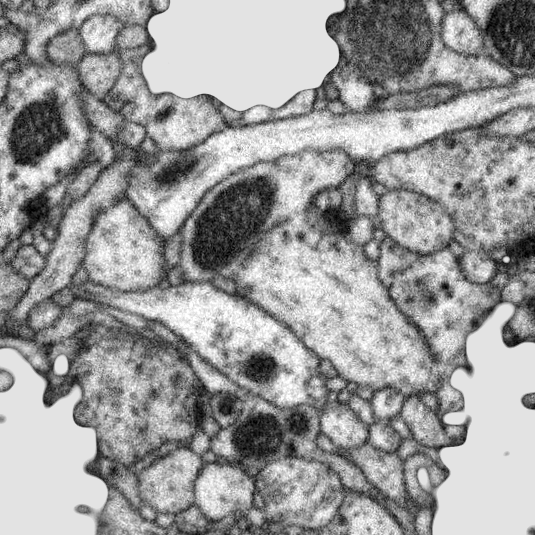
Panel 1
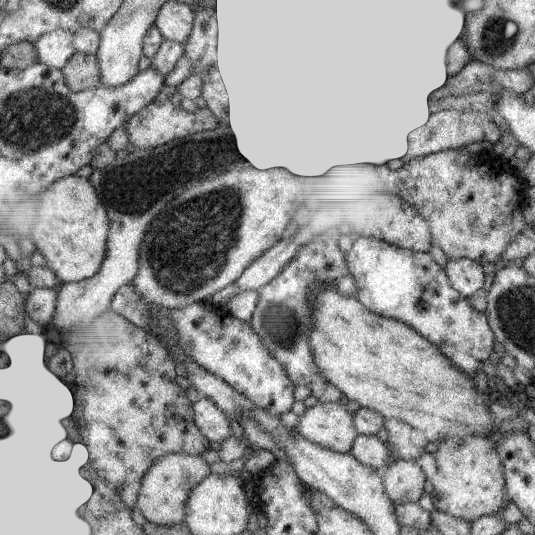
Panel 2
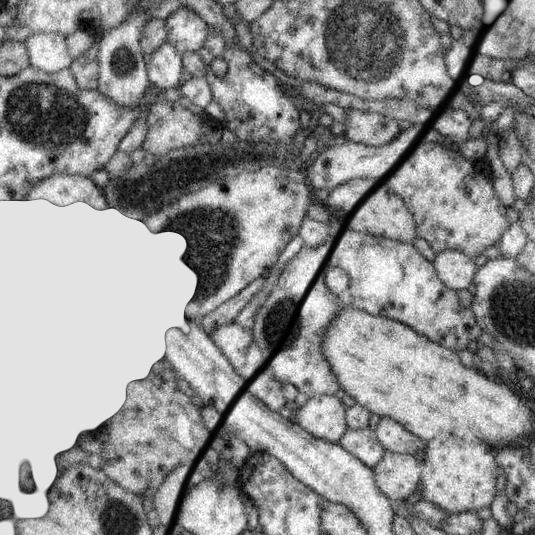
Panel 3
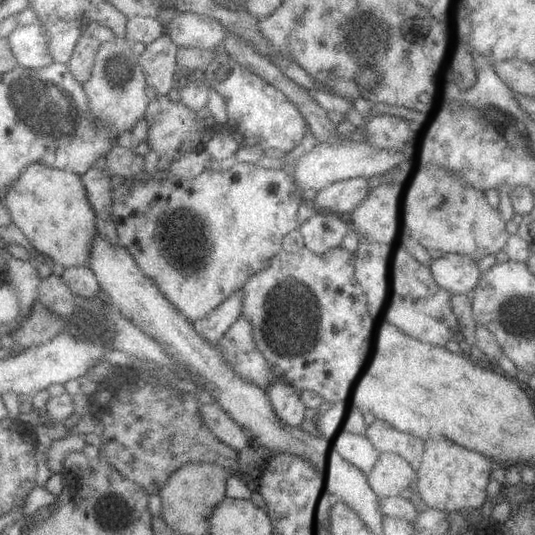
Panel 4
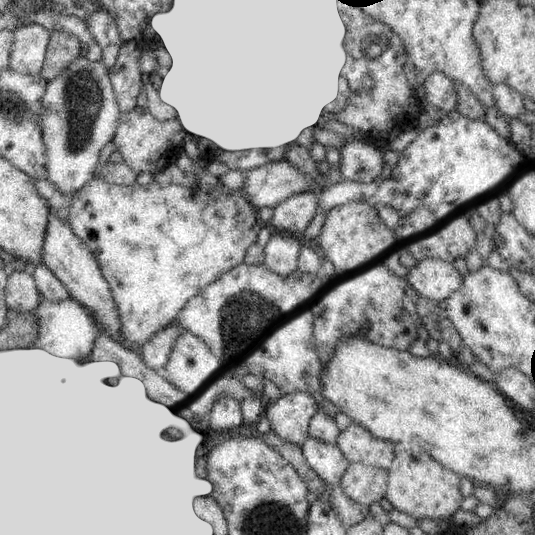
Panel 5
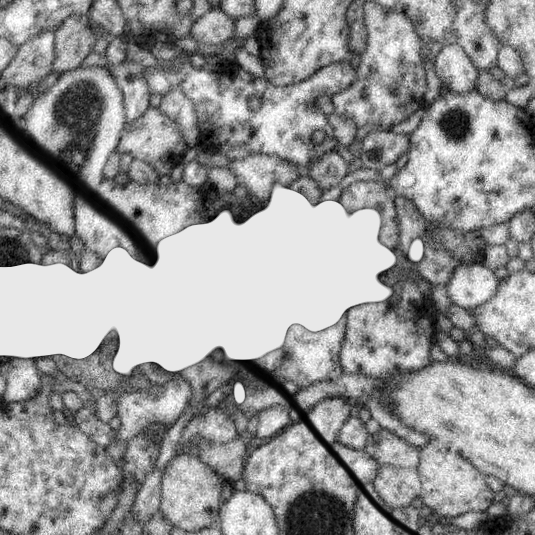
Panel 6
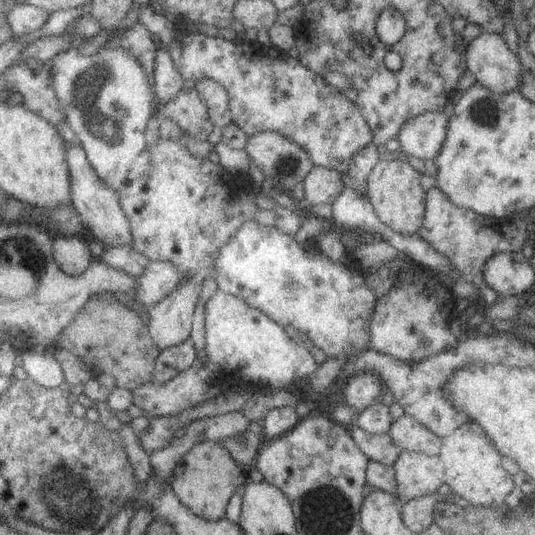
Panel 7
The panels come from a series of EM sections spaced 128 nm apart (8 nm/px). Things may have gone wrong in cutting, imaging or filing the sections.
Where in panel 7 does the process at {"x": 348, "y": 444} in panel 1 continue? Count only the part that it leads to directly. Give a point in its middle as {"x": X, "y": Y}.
{"x": 361, "y": 390}

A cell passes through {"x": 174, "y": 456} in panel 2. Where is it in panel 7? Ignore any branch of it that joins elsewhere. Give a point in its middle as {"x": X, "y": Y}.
{"x": 205, "y": 478}

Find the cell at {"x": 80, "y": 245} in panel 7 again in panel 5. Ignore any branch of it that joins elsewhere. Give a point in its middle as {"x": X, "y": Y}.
{"x": 21, "y": 293}

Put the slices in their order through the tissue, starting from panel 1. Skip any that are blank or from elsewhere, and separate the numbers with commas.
1, 2, 3, 4, 5, 6, 7

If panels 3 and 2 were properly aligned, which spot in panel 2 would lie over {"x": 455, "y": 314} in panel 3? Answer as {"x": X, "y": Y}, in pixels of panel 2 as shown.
{"x": 466, "y": 321}

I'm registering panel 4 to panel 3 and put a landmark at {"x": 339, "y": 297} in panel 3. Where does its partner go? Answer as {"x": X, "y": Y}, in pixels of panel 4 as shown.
{"x": 362, "y": 305}

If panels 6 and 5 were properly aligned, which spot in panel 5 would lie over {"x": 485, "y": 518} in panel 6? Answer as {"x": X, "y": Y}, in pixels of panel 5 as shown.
{"x": 451, "y": 519}

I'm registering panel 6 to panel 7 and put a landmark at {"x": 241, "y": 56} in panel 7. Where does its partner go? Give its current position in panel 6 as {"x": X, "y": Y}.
{"x": 206, "y": 74}

